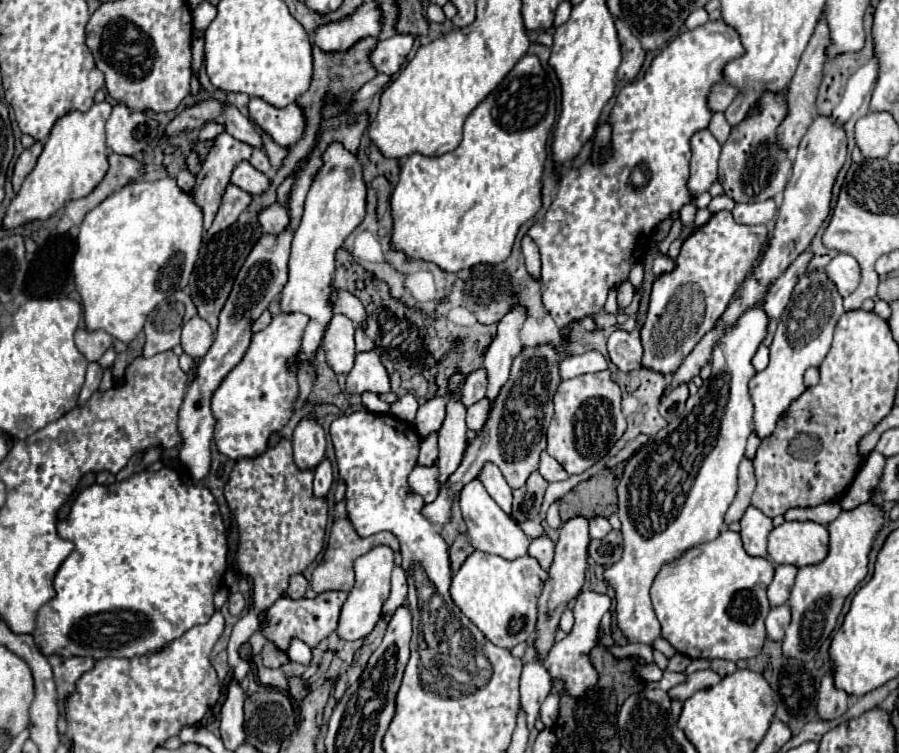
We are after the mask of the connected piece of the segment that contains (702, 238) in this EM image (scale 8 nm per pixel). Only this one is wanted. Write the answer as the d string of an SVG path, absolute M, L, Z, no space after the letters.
M720 211L712 215L712 219L696 229L682 245L680 255L676 259L676 269L670 273L662 273L654 285L652 285L652 295L650 295L650 307L646 313L646 321L642 325L642 367L650 371L658 371L662 375L674 375L686 355L696 347L696 343L714 327L714 323L720 319L720 315L726 311L730 299L734 297L738 285L744 281L746 273L758 259L758 245L766 241L768 227L766 225L738 225L732 219L730 211Z

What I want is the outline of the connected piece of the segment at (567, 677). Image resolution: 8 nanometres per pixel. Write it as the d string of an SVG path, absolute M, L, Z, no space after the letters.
M582 591L576 597L574 603L574 627L572 631L550 649L550 657L546 657L544 667L550 673L552 681L562 681L562 691L570 697L582 697L586 691L590 691L598 683L598 673L594 665L590 663L590 651L598 645L598 631L600 631L600 619L602 615L610 609L610 597L592 593L592 591Z

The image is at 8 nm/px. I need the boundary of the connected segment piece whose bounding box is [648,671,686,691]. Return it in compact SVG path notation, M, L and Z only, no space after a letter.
M664 671L664 675L662 675L660 681L648 683L648 689L662 689L662 691L668 691L668 689L672 689L674 685L682 683L684 677L686 677L684 673L668 673L668 671Z

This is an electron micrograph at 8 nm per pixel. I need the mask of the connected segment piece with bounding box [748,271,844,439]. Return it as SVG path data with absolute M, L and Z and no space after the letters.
M814 271L810 277L802 275L794 287L788 311L782 313L774 341L770 345L770 365L752 377L748 383L754 405L754 433L758 439L772 437L778 421L786 415L790 405L806 391L802 375L808 367L820 365L830 349L832 331L844 313L842 297L824 271Z

